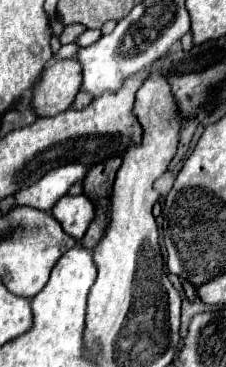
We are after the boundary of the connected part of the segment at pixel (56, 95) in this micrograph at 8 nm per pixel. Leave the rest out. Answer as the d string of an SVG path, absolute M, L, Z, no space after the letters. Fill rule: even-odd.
M76 58L56 60L42 72L34 86L34 112L38 116L56 116L68 110L82 86L82 64Z

